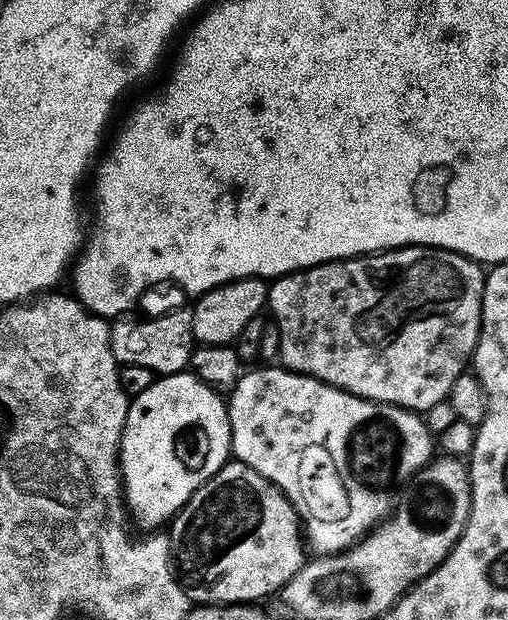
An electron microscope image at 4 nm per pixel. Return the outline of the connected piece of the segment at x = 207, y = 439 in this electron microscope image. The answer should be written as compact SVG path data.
M182 371L179 373L166 373L158 376L151 383L151 387L147 387L147 391L143 391L138 397L132 398L129 402L129 410L127 411L127 419L125 426L121 432L121 451L119 454L119 468L121 471L121 484L123 486L123 500L127 506L128 512L142 525L143 528L149 529L145 531L153 531L156 525L164 526L166 523L172 522L177 516L177 512L187 503L187 499L191 499L191 495L195 495L195 491L207 479L211 479L211 475L215 475L225 462L231 457L231 427L229 426L229 411L227 401L222 394L217 393L211 387L207 387L207 383L203 383L194 373Z

